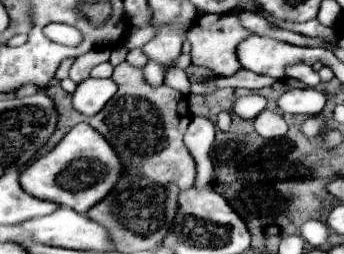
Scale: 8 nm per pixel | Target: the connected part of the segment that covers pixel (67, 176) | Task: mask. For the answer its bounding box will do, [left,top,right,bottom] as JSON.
[20,123,122,213]

